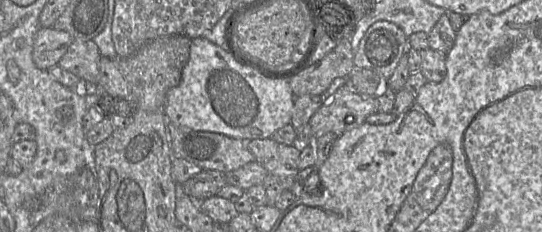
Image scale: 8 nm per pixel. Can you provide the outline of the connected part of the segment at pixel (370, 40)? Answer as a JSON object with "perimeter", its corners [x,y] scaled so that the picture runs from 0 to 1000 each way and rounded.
{"perimeter":[[[694,91],[677,125],[662,185],[653,233],[653,289],[692,302],[716,345],[742,237],[753,228],[755,211],[753,159],[738,116],[720,91]]]}

